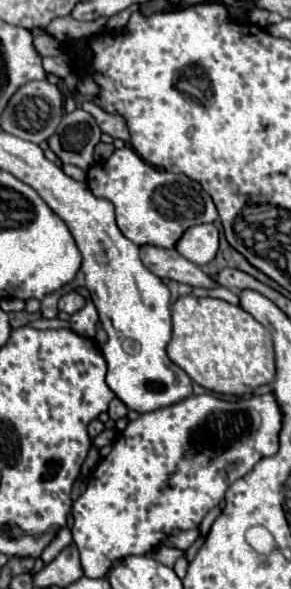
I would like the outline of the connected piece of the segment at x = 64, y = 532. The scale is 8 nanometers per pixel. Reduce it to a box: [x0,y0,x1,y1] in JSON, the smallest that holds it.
[41,526,73,564]

